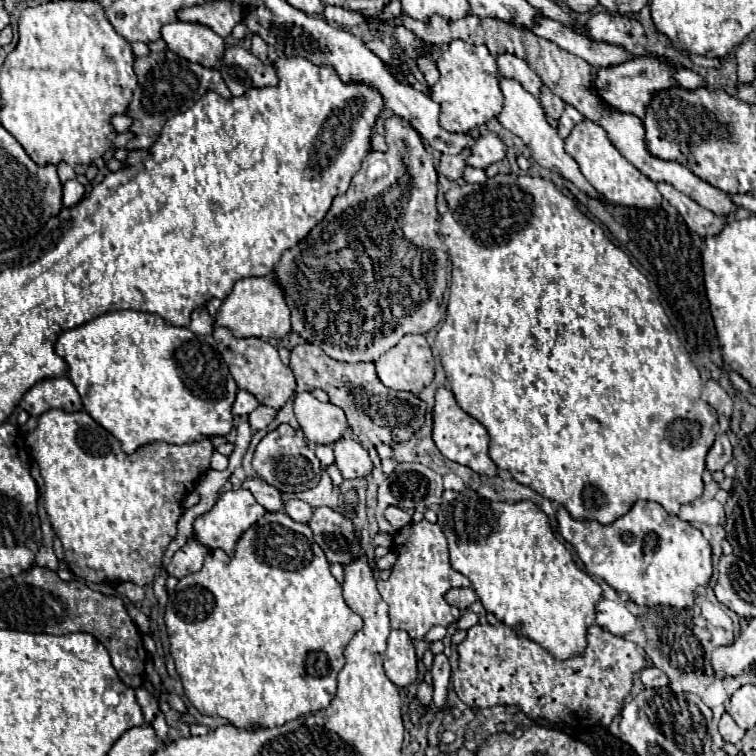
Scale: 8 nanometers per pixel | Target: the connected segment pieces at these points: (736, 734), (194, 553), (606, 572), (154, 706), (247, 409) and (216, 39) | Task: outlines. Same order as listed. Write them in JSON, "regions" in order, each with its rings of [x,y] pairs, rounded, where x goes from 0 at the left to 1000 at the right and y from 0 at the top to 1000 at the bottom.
{"regions":[[[[958,943],[955,946],[955,951],[952,951],[952,972],[958,975],[958,980],[963,980],[963,983],[979,983],[981,980],[981,975],[984,975],[984,967],[974,959],[974,954],[963,946],[963,943]]],[[[251,713],[241,726],[235,726],[230,731],[225,747],[220,750],[220,758],[233,763],[233,766],[241,766],[241,763],[246,763],[251,758],[259,758],[259,755],[265,755],[272,731],[275,731],[275,726],[270,721]]],[[[841,663],[839,671],[810,689],[807,694],[791,694],[788,689],[765,689],[754,684],[746,668],[738,668],[735,676],[738,705],[762,726],[765,737],[772,742],[780,761],[796,763],[810,779],[828,784],[844,800],[889,800],[889,803],[915,803],[918,782],[926,774],[937,774],[942,763],[942,729],[931,708],[910,689],[886,681],[876,668],[862,663]]],[[[185,909],[185,911],[180,914],[180,927],[183,927],[183,933],[185,933],[188,940],[190,940],[193,956],[201,956],[204,946],[212,940],[212,938],[209,938],[209,925],[206,925],[196,911]]],[[[315,517],[312,530],[310,530],[310,536],[307,536],[307,549],[310,549],[310,552],[315,552],[315,549],[328,549],[328,546],[333,546],[341,536],[344,536],[344,533],[339,530],[336,522],[331,522],[331,520],[325,520],[325,517]]],[[[228,28],[214,36],[214,52],[225,67],[272,89],[286,89],[296,70],[296,52],[265,30]]]]}

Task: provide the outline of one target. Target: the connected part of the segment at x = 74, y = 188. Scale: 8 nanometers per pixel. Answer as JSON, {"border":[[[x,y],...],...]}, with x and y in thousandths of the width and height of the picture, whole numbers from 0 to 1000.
{"border":[[[101,237],[85,242],[85,263],[82,263],[82,266],[85,266],[87,274],[101,271],[108,261],[111,261],[111,247],[108,247],[108,242],[103,242]]]}

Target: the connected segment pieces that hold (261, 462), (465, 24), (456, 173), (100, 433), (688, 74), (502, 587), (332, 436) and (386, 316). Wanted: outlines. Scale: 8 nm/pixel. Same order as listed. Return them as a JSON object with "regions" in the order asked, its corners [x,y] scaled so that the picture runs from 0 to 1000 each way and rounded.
{"regions":[[[[368,562],[341,586],[336,597],[333,618],[344,634],[365,644],[370,652],[397,652],[413,647],[415,642],[421,642],[421,631],[423,631],[421,604],[407,594],[402,581],[392,578],[392,570],[384,562]]],[[[534,17],[519,22],[519,25],[511,25],[508,28],[516,38],[524,38],[524,36],[537,36],[540,41],[545,41],[553,52],[558,52],[563,60],[593,60],[595,54],[601,52],[611,52],[616,57],[624,57],[624,60],[643,60],[646,67],[659,75],[661,70],[676,70],[696,78],[696,83],[714,99],[714,104],[720,107],[720,112],[733,123],[738,126],[746,136],[762,142],[775,157],[791,163],[802,176],[804,176],[804,184],[810,187],[810,192],[844,224],[849,226],[857,237],[862,237],[865,242],[868,239],[881,239],[886,245],[892,245],[897,253],[907,255],[910,261],[918,261],[918,266],[923,266],[929,274],[944,279],[947,284],[963,284],[966,279],[971,279],[971,271],[966,271],[966,266],[960,266],[960,255],[955,255],[952,250],[942,247],[939,242],[929,239],[926,234],[921,234],[913,224],[907,224],[905,218],[899,218],[897,213],[878,213],[873,208],[865,208],[860,200],[857,200],[857,187],[854,187],[854,171],[852,171],[852,163],[849,157],[844,157],[841,152],[836,149],[825,149],[825,147],[817,147],[812,142],[807,142],[804,136],[799,136],[794,131],[794,126],[788,123],[788,115],[786,115],[786,104],[788,104],[788,91],[770,81],[767,75],[741,65],[738,60],[717,52],[717,49],[709,49],[706,44],[697,38],[689,38],[679,36],[661,25],[651,25],[651,22],[643,22],[643,25],[635,25],[630,20],[616,20],[611,25],[603,25],[603,28],[595,28],[595,25],[587,25],[582,20],[571,20],[566,28],[550,28]]],[[[614,197],[606,205],[586,204],[582,210],[582,229],[595,239],[608,239],[616,221],[616,208],[622,205],[622,197]]],[[[66,541],[50,552],[48,567],[37,575],[42,602],[53,615],[58,631],[61,676],[74,702],[74,710],[85,721],[90,750],[101,763],[122,771],[138,769],[175,769],[190,776],[201,771],[214,755],[214,734],[222,718],[233,710],[233,692],[241,681],[238,665],[257,647],[257,639],[278,618],[283,599],[275,578],[259,586],[228,589],[228,586],[193,586],[175,602],[159,594],[159,583],[130,562],[114,544],[90,546],[85,541]]],[[[897,89],[894,107],[897,107],[902,115],[910,115],[910,118],[918,118],[918,115],[929,115],[929,112],[931,112],[931,107],[929,107],[926,99],[921,99],[918,94],[905,91],[905,89]]],[[[614,647],[611,652],[587,649],[579,694],[593,713],[598,750],[622,766],[643,808],[725,858],[735,872],[751,872],[770,864],[775,853],[775,832],[786,824],[788,798],[796,792],[796,779],[762,747],[757,731],[733,710],[722,679],[709,665],[646,663],[624,647]]],[[[402,517],[389,525],[389,549],[413,586],[442,586],[452,578],[458,562],[455,544],[439,533],[423,533],[413,520]]],[[[519,155],[511,160],[511,189],[513,189],[513,200],[503,202],[503,200],[489,200],[487,208],[481,210],[476,226],[468,231],[468,239],[463,245],[463,250],[452,258],[444,261],[439,269],[439,276],[434,279],[434,284],[429,287],[429,292],[423,298],[418,298],[405,316],[399,316],[389,329],[378,332],[370,343],[370,351],[362,356],[362,366],[365,372],[376,380],[378,393],[381,393],[381,403],[386,411],[386,438],[394,440],[397,446],[402,446],[407,454],[421,456],[434,472],[444,475],[444,478],[455,478],[455,480],[474,480],[474,478],[497,478],[505,467],[511,467],[513,462],[519,462],[534,443],[563,443],[569,435],[574,435],[585,419],[582,414],[582,396],[587,390],[590,382],[590,366],[593,366],[593,335],[587,327],[587,319],[582,313],[582,284],[577,279],[577,245],[579,245],[579,231],[574,224],[574,210],[571,205],[563,202],[561,192],[558,192],[558,181],[553,179],[553,173],[548,173],[540,160],[532,160],[529,155]]]]}

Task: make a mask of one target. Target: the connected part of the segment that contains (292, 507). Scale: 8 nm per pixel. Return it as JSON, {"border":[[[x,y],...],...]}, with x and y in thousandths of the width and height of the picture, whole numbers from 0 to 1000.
{"border":[[[384,660],[378,663],[376,668],[376,676],[394,692],[407,692],[410,684],[413,684],[413,671],[405,665],[405,663],[397,663],[397,660]]]}

